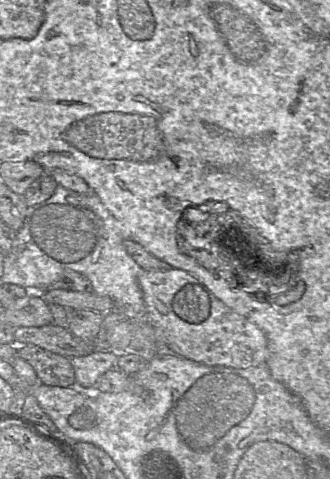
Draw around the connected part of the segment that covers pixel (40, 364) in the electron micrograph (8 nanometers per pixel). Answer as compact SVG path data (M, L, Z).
M32 344L17 345L16 355L33 367L40 383L49 386L71 387L76 382L70 358Z

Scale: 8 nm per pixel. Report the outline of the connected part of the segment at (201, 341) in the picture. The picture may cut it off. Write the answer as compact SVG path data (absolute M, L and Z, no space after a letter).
M166 267L163 270L142 270L138 282L143 294L148 322L155 329L156 339L164 342L175 355L207 366L236 369L266 364L268 340L265 333L257 325L227 307L197 278L184 270Z

